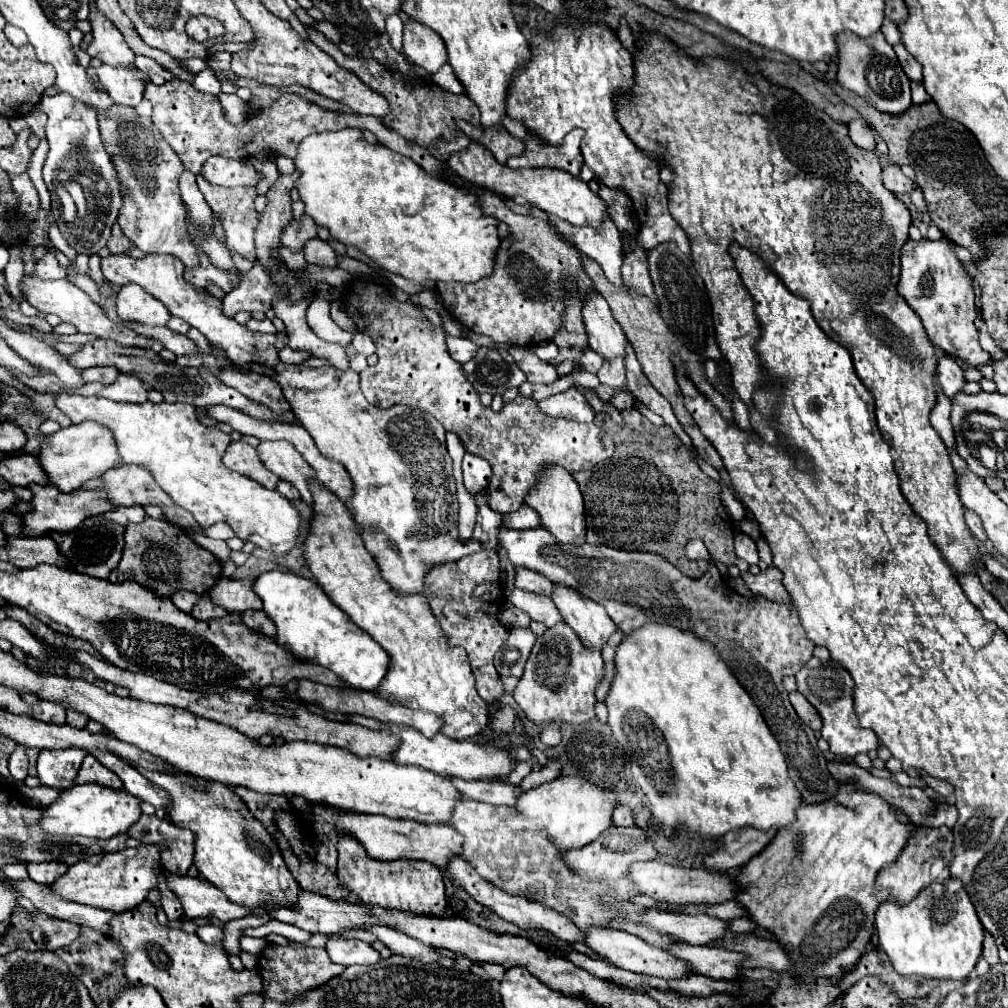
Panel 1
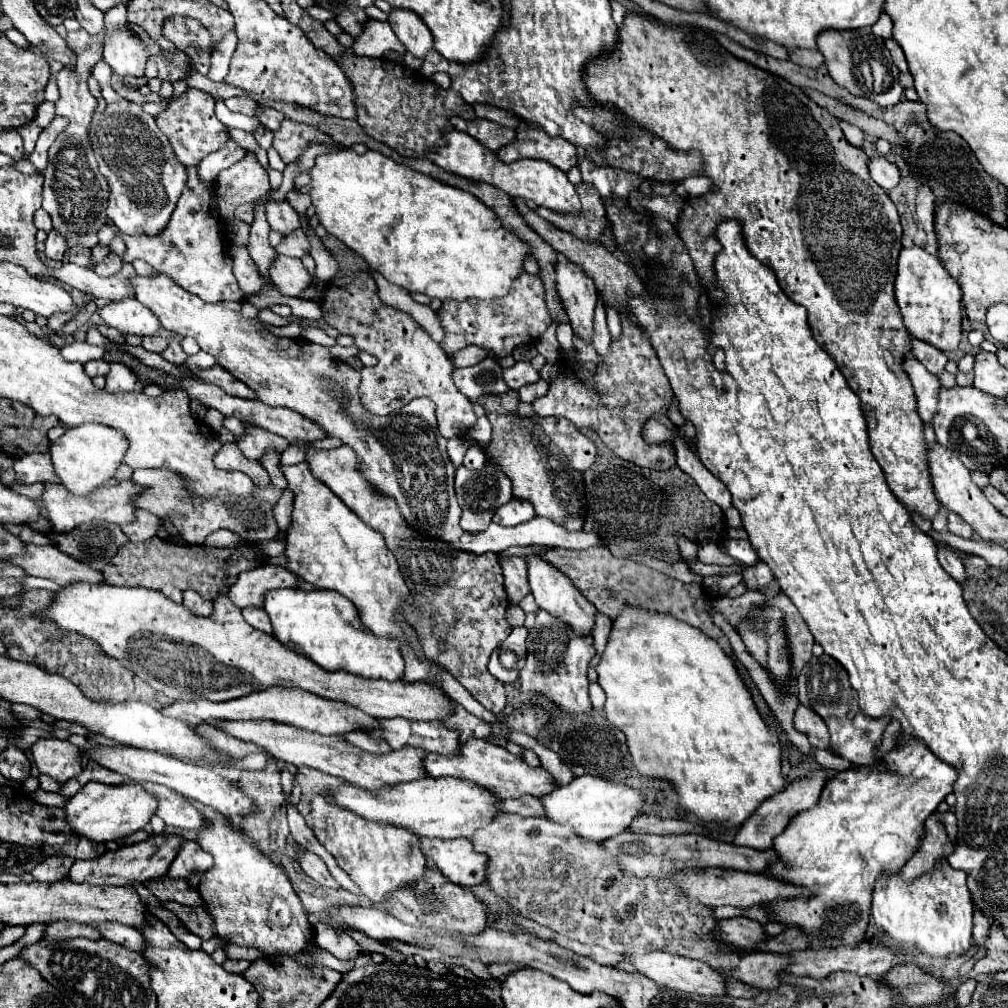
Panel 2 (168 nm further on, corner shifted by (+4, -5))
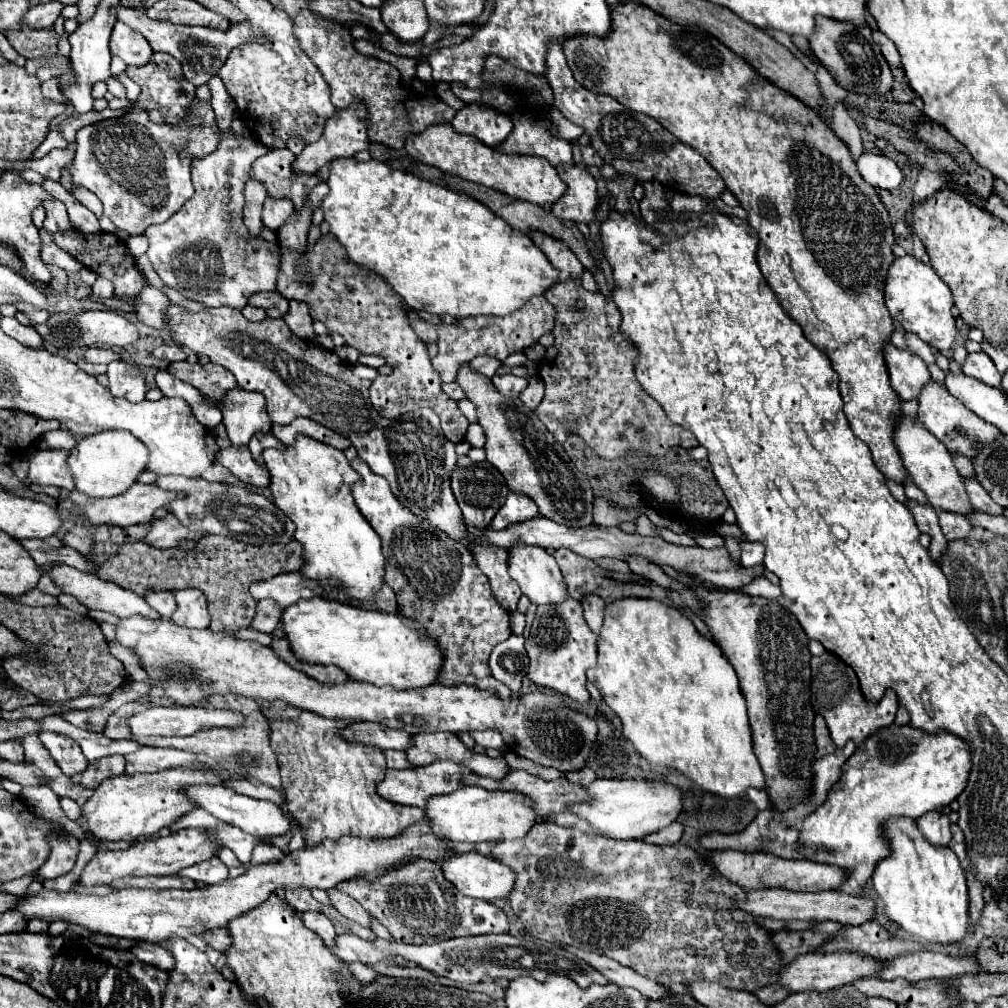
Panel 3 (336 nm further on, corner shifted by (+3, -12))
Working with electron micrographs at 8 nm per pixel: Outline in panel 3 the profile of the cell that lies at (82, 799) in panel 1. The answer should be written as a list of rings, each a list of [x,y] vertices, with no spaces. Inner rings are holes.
[[[180,767],[160,773],[134,773],[118,775],[114,779],[102,781],[92,793],[92,797],[82,805],[82,819],[86,821],[90,833],[100,841],[138,841],[140,837],[154,835],[162,827],[170,827],[182,813],[188,813],[196,805],[182,793],[184,785],[192,783],[212,783],[220,785],[222,777],[202,767]]]

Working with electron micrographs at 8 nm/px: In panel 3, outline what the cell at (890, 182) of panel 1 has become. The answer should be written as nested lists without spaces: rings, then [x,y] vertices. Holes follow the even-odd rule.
[[[862,153],[858,157],[858,171],[876,189],[892,191],[902,183],[902,171],[886,155]]]

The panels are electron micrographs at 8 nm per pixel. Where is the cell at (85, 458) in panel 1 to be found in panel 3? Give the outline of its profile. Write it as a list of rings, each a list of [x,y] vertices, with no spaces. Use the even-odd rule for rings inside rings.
[[[102,431],[96,435],[88,435],[82,441],[78,441],[74,449],[68,451],[68,467],[74,477],[76,489],[94,499],[124,493],[144,471],[146,461],[148,461],[146,445],[128,431]]]

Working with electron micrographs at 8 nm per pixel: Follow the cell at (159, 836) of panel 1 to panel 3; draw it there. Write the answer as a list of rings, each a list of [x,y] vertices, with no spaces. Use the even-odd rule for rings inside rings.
[[[212,857],[210,861],[186,867],[184,871],[180,871],[180,877],[188,877],[192,881],[204,881],[204,883],[218,883],[228,879],[228,867],[218,857]]]

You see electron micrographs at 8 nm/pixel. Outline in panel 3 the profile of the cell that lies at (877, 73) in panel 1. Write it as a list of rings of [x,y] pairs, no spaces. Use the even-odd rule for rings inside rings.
[[[816,17],[816,31],[808,41],[818,61],[846,91],[866,95],[870,99],[884,99],[892,91],[894,75],[888,61],[882,57],[878,45],[872,39],[870,27],[854,27],[828,17]]]

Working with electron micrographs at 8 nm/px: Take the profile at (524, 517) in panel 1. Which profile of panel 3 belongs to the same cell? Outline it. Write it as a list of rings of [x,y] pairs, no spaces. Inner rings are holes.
[[[508,493],[506,503],[500,507],[500,511],[492,519],[490,527],[498,531],[498,529],[510,527],[512,523],[528,521],[534,517],[538,517],[538,507],[534,505],[534,501],[530,501],[530,497],[518,495],[518,493]]]

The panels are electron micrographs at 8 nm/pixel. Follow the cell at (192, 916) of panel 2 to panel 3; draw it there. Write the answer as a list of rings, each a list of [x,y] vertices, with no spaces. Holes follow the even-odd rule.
[[[226,928],[207,930],[205,933],[202,933],[200,937],[206,941],[208,946],[219,951],[226,949],[232,942],[230,934]]]

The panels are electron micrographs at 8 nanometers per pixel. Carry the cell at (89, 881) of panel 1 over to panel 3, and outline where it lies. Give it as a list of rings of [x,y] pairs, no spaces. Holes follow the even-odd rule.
[[[182,829],[170,833],[168,837],[158,837],[152,841],[136,841],[126,851],[98,851],[94,859],[84,867],[80,885],[96,887],[96,885],[110,885],[116,879],[126,875],[132,877],[148,877],[148,875],[176,875],[180,869],[190,867],[194,863],[206,861],[216,855],[218,847],[212,845],[202,829]]]

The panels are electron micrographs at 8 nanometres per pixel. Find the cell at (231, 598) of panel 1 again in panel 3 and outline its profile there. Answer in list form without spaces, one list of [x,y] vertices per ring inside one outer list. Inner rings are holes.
[[[282,573],[266,581],[256,581],[250,585],[250,595],[254,601],[262,599],[274,599],[278,607],[288,607],[294,605],[300,599],[314,599],[320,597],[324,589],[320,583],[306,579],[302,573]]]

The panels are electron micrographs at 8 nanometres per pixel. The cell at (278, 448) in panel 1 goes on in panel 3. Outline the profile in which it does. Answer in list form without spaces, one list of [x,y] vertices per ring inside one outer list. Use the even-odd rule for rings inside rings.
[[[236,387],[222,399],[220,409],[224,415],[222,423],[226,425],[228,437],[234,447],[248,445],[254,435],[266,433],[272,427],[262,393]]]

